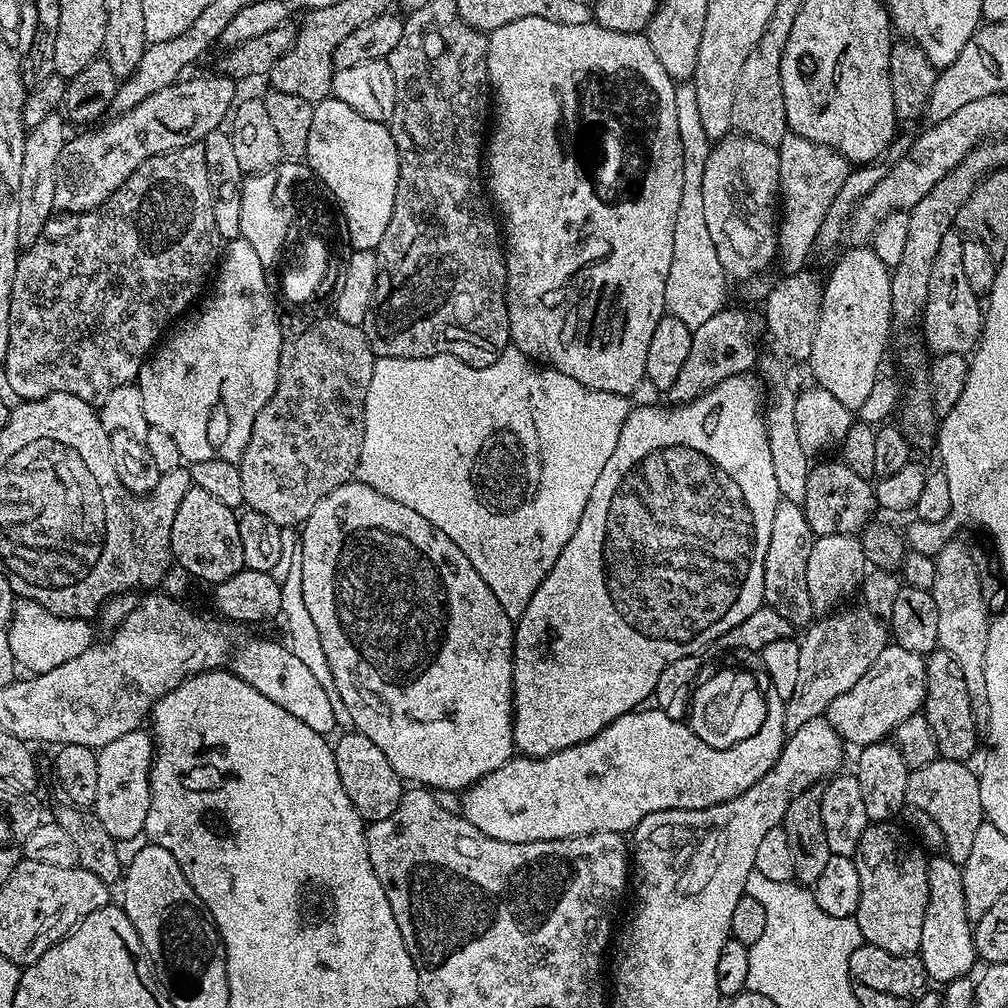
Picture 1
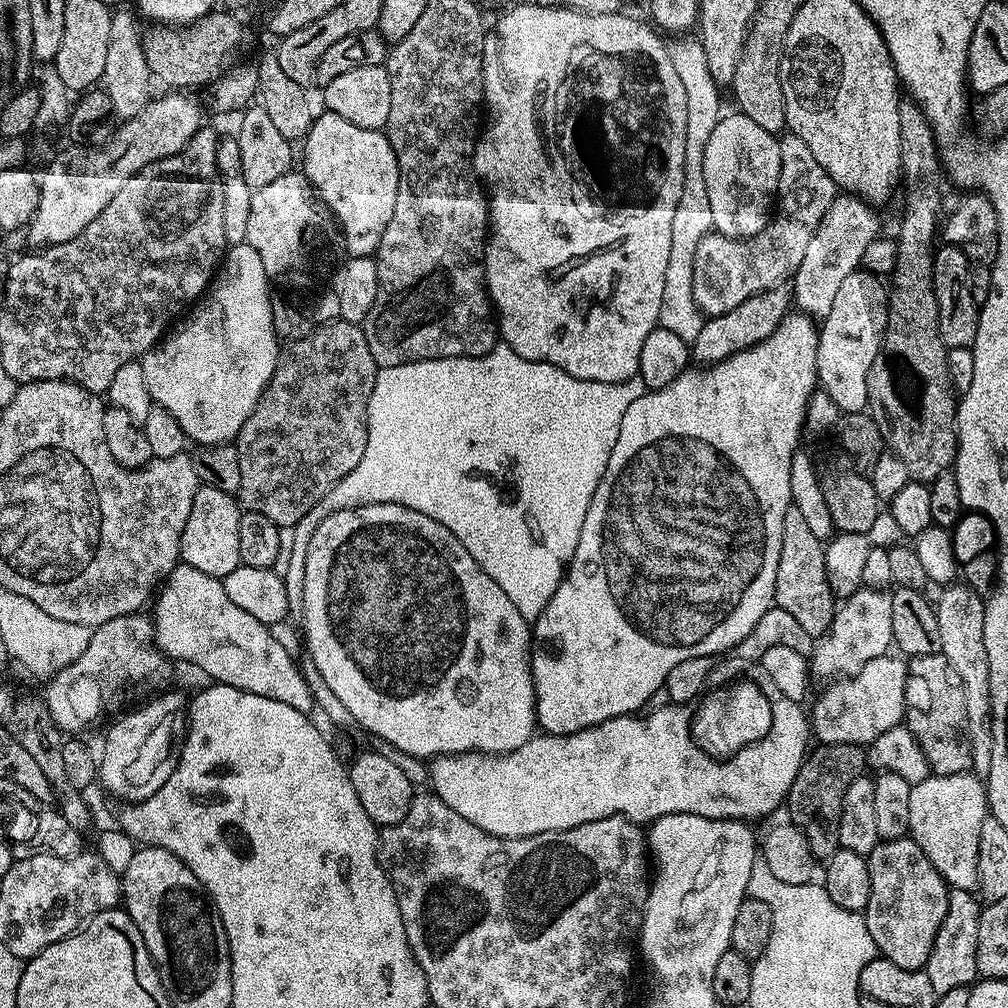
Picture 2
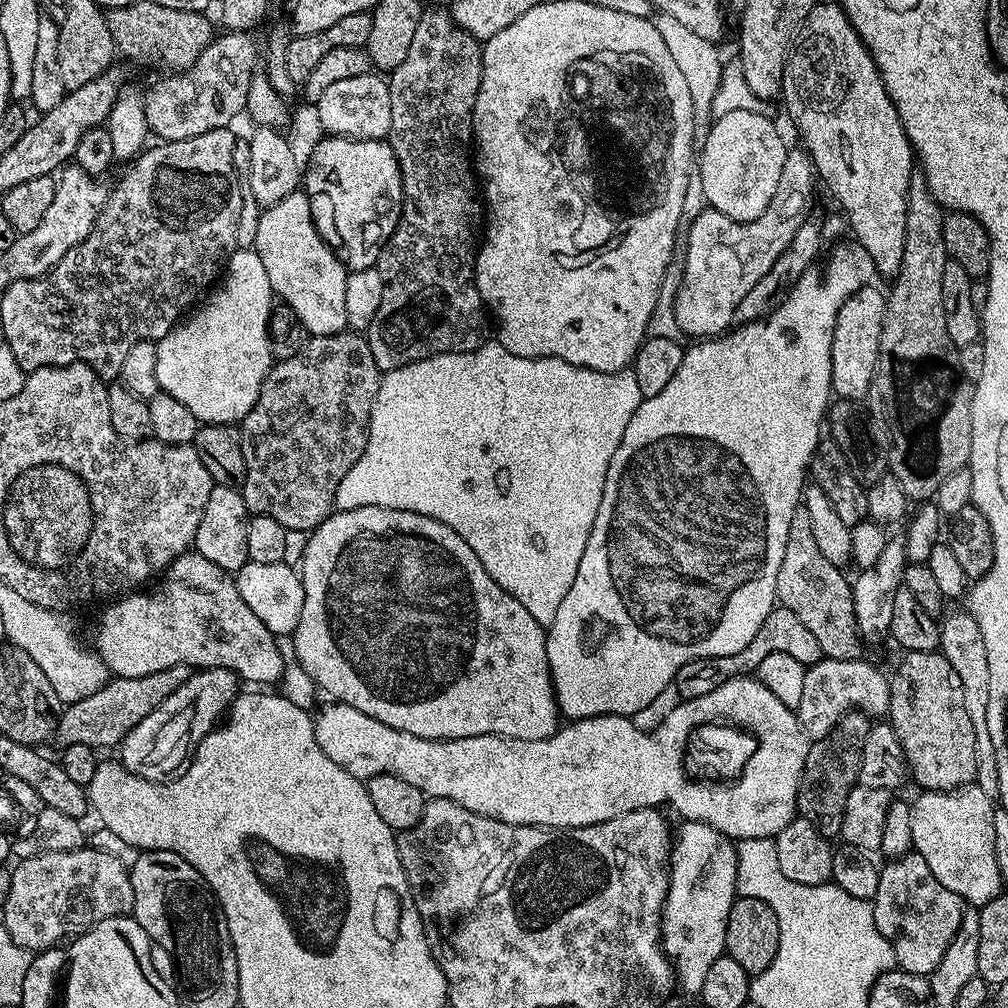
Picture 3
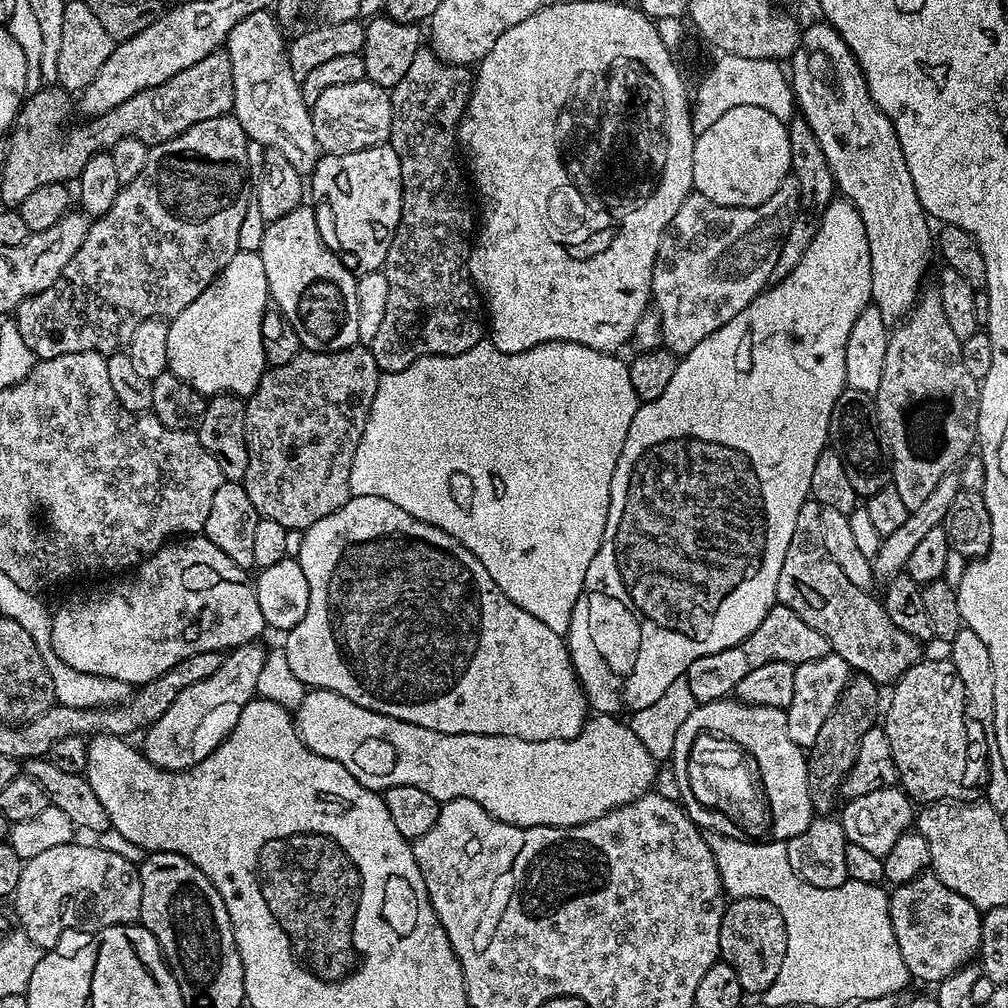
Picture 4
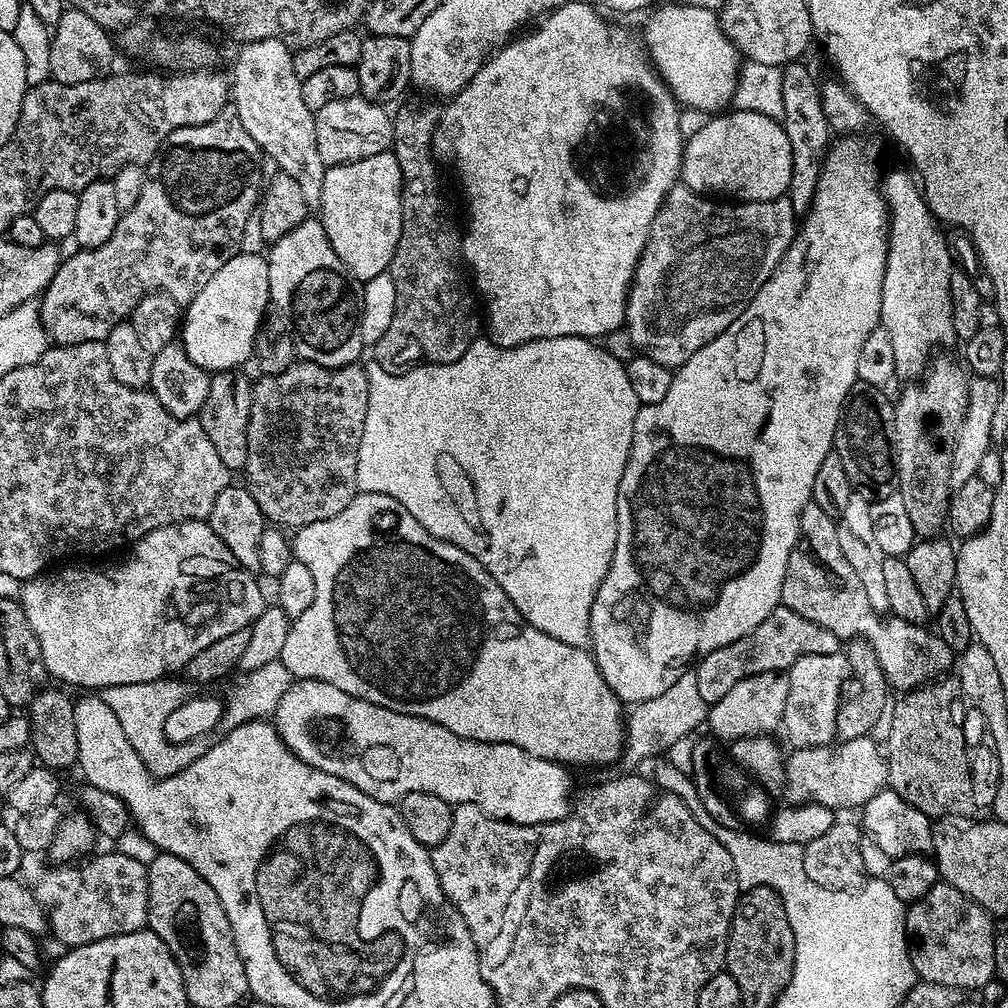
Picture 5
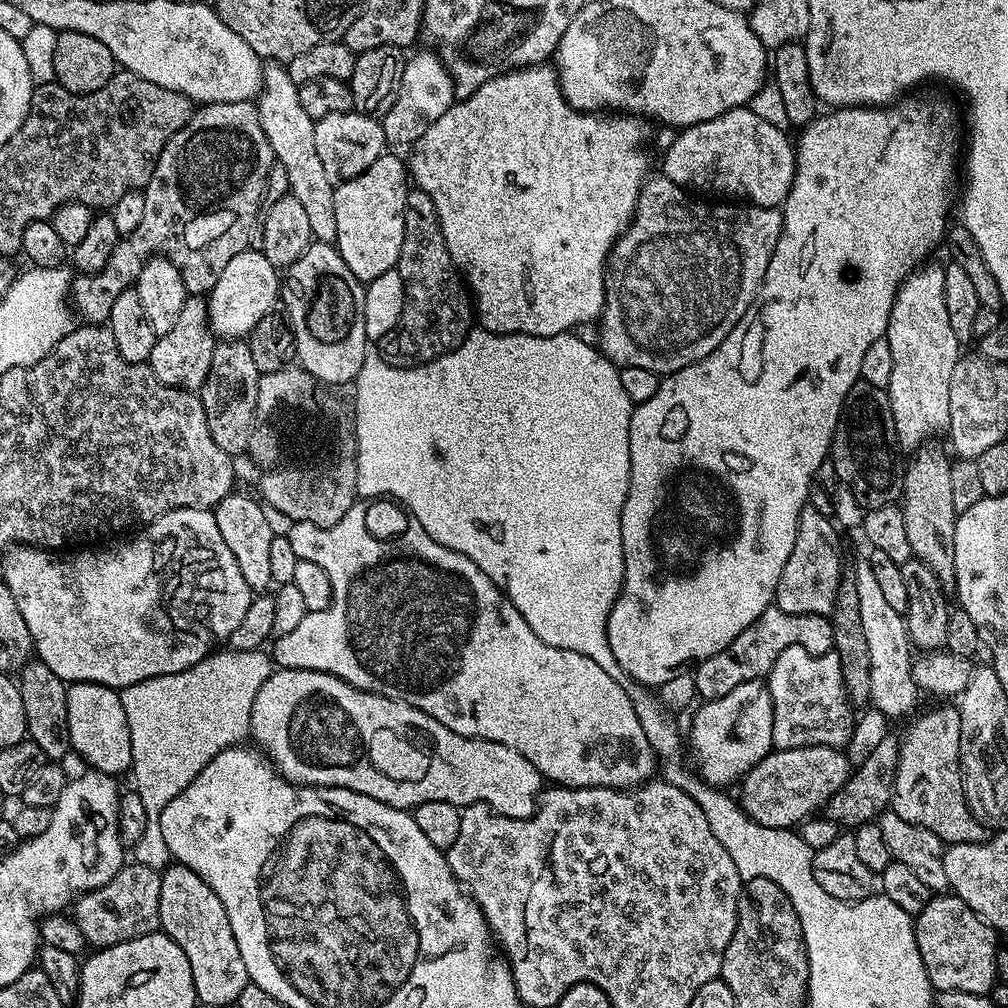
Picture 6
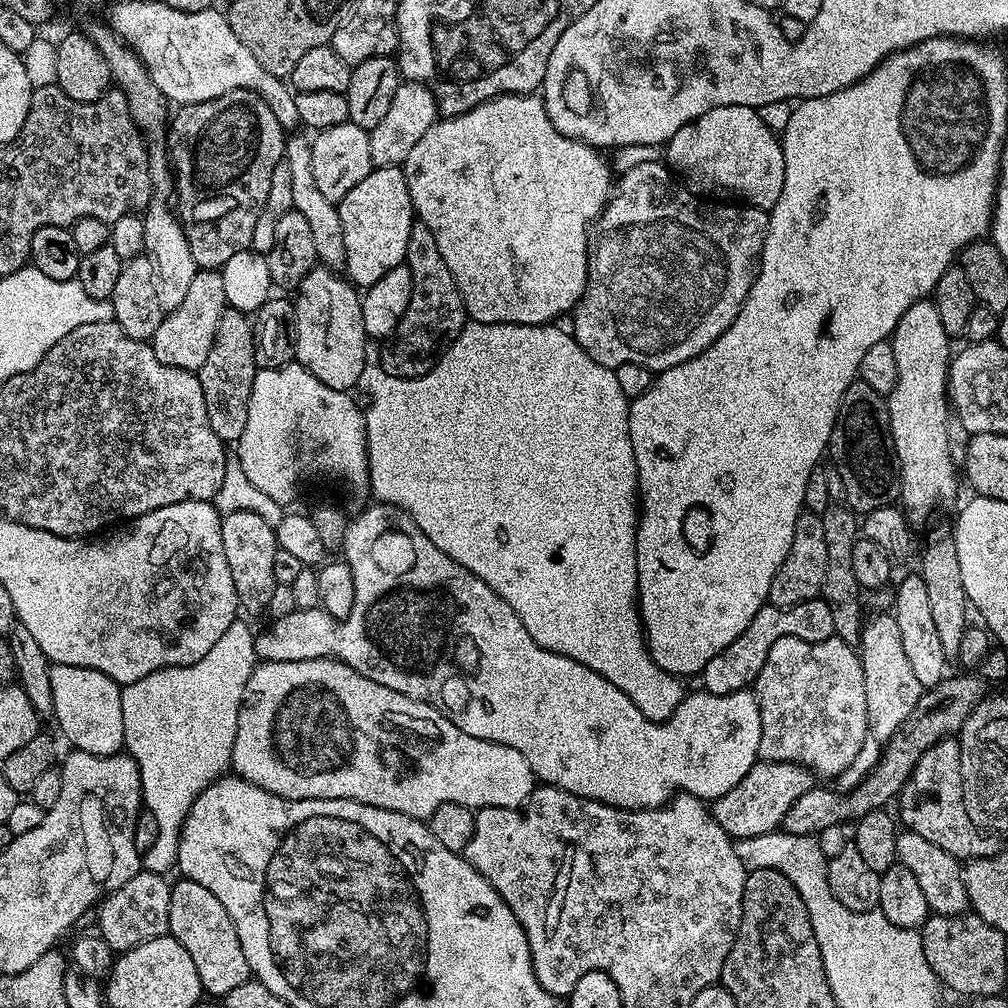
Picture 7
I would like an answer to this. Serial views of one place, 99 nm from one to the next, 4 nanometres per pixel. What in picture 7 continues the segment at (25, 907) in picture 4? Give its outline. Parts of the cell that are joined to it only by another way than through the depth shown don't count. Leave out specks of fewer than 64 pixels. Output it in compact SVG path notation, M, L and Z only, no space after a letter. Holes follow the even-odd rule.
M141 870L130 878L130 882L118 886L118 890L100 901L95 913L96 924L100 927L98 935L110 945L113 953L128 952L142 942L168 935L172 884L166 881L164 876Z

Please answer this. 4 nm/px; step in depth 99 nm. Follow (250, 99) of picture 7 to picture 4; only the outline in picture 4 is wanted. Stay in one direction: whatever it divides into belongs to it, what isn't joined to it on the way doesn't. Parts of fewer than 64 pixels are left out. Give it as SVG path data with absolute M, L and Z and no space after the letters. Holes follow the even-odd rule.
M229 114L210 118L206 122L198 122L187 128L182 134L149 147L146 166L142 166L142 174L138 174L138 178L134 178L134 182L121 187L118 198L114 198L114 206L110 206L110 210L106 210L104 216L97 216L89 223L88 233L82 246L78 246L74 258L70 258L70 262L66 262L66 270L62 270L58 282L54 282L54 286L50 286L38 294L26 298L26 302L17 306L14 323L18 326L18 334L22 334L22 342L26 342L26 346L30 346L37 361L58 358L62 354L78 354L79 352L111 354L121 351L127 345L130 334L134 330L138 330L138 326L143 320L176 316L182 310L186 310L186 306L190 306L190 302L194 302L194 298L198 298L198 294L202 294L202 290L206 290L212 285L212 281L219 276L220 271L226 266L226 262L230 262L230 258L234 258L234 254L241 251L242 248L240 235L244 232L244 219L248 216L248 208L250 212L249 143L248 135L236 121L235 115Z

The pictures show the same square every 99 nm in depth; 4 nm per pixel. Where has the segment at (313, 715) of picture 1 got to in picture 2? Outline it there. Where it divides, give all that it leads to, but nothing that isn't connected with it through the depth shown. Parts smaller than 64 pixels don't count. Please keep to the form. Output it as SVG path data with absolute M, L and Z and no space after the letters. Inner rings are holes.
M181 562L159 589L155 604L154 639L156 647L169 661L181 660L184 664L193 664L209 676L209 681L217 684L234 686L250 694L262 694L262 698L274 698L274 702L286 702L286 706L294 706L294 710L299 712L313 711L312 694L298 660L288 653L287 646L260 621L263 619L257 613L242 610L242 606L232 601L230 594L226 594L221 577L202 574L202 570L194 570L194 566Z

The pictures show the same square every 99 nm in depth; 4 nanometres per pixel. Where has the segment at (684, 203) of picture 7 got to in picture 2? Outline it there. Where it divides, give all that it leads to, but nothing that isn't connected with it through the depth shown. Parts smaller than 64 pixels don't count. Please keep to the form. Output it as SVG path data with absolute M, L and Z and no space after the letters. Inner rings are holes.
M784 134L779 142L782 170L776 187L774 215L767 226L749 240L729 240L713 230L698 242L698 254L694 254L694 302L705 317L726 314L746 302L746 298L791 281L822 216L838 195L830 174L818 166L814 154L810 154L810 146L802 138Z

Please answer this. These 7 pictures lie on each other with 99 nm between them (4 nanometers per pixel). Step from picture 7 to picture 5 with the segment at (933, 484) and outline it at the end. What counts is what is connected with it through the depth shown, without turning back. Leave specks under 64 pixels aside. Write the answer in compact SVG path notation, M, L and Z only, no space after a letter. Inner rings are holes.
M892 172L889 176L887 173L882 180L884 203L888 210L888 253L882 278L880 327L886 330L886 334L890 334L890 346L894 346L896 375L904 382L912 382L923 376L937 350L948 350L951 344L957 343L950 302L950 278L954 271L954 261L948 249L948 238L941 221L928 208L913 173L908 172Z

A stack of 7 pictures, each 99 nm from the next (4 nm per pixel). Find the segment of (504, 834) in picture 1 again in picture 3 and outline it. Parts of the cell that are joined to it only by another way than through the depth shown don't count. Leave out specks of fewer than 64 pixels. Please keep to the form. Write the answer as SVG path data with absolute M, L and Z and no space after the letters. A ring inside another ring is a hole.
M752 674L730 678L726 682L722 682L722 686L714 686L714 690L710 690L710 694L702 694L698 698L681 700L677 708L671 710L670 714L656 729L648 732L638 729L638 727L634 726L632 719L626 716L591 716L585 720L571 721L567 726L564 726L568 728L561 727L547 740L539 742L510 742L507 736L471 736L470 738L454 738L451 742L446 740L429 742L426 738L405 736L402 730L394 730L394 726L386 726L382 722L378 722L378 718L370 718L370 714L362 714L362 710L354 710L354 706L346 706L339 702L328 702L328 705L320 713L315 713L314 723L316 725L316 741L318 746L322 746L322 754L326 754L326 758L330 758L330 762L338 762L338 766L342 766L347 772L357 776L359 780L367 782L371 776L377 776L383 772L394 774L398 778L403 778L405 782L410 782L410 786L418 786L418 790L422 790L425 797L446 798L450 802L458 802L458 806L466 806L466 810L470 810L474 814L482 814L486 818L494 818L507 824L530 824L541 828L581 828L598 822L606 822L610 818L618 818L622 814L634 810L660 808L665 806L664 804L669 804L670 807L676 808L680 818L697 820L703 824L714 826L714 830L726 834L734 842L757 840L758 838L771 840L782 830L786 830L786 826L790 821L797 819L796 799L798 798L798 786L803 778L803 768L806 766L807 752L810 745L808 736L802 730L800 719L796 717L793 708L786 706L786 702L780 701L774 695L774 690L767 688L761 680L757 680L755 675ZM699 724L735 725L737 728L745 729L755 736L757 749L754 750L753 757L746 762L742 778L739 778L737 783L722 785L695 784L689 778L685 771L688 735L691 734L693 726Z

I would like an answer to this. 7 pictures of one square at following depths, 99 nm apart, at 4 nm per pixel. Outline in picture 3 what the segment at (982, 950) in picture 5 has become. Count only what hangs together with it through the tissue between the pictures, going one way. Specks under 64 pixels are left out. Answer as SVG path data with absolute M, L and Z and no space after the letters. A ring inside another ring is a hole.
M913 850L885 864L888 865L880 868L878 894L870 901L874 922L882 938L890 942L899 971L931 977L938 962L942 962L942 954L946 954L946 946L950 946L954 934L958 934L966 905L954 890L946 890L946 886L934 878L922 854Z

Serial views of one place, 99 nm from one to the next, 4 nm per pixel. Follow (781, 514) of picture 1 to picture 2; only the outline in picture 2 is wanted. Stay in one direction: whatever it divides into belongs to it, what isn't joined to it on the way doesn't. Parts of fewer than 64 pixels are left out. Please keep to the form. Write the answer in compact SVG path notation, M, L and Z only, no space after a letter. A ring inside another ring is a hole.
M788 508L782 522L782 550L778 554L774 604L775 607L786 610L786 614L791 614L806 629L806 634L813 638L819 638L828 631L838 607L837 597L833 595L827 582L824 549L825 545L814 538L798 509Z

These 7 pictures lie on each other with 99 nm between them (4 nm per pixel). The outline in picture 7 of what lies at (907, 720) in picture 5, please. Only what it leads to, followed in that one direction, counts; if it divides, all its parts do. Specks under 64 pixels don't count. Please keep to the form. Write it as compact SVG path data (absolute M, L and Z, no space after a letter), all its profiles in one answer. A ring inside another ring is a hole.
M942 739L930 746L922 758L918 758L910 778L900 792L899 804L898 820L905 829L926 838L926 842L934 842L938 850L946 850L946 854L955 856L961 862L981 860L1000 852L1001 837L970 822L970 814L966 814L959 739Z

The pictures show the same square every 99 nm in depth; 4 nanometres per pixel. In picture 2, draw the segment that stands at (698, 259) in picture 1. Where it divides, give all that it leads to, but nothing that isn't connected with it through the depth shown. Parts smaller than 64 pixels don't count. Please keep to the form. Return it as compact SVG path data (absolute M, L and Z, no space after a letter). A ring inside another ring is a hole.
M676 38L671 41L668 53L670 54L670 62L674 62L674 70L678 74L678 78L682 81L682 87L686 90L686 162L684 163L684 177L682 178L682 194L678 197L678 206L674 209L674 222L670 222L670 258L666 262L666 282L662 285L662 310L658 310L658 318L660 319L659 327L670 330L674 334L678 334L678 338L682 338L682 342L686 342L689 346L694 342L694 338L698 338L705 322L705 315L701 312L700 307L694 302L694 254L698 254L698 242L702 242L702 238L706 238L709 232L713 231L712 219L710 218L710 197L706 191L706 177L702 174L702 158L706 154L706 141L710 139L710 134L714 131L714 126L718 126L722 109L720 109L720 92L721 87L714 82L714 78L710 74L710 66L706 62L706 50L702 50L699 39L684 40L688 38Z

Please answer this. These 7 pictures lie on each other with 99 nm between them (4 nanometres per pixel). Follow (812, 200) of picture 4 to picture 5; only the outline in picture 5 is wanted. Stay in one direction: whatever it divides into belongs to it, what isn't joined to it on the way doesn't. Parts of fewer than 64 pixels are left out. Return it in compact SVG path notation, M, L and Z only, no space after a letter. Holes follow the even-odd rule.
M793 62L782 67L783 125L786 138L790 138L790 186L786 193L797 214L803 214L812 206L814 190L824 169L824 158L830 147L828 119L822 110L818 80L812 77L804 62Z

